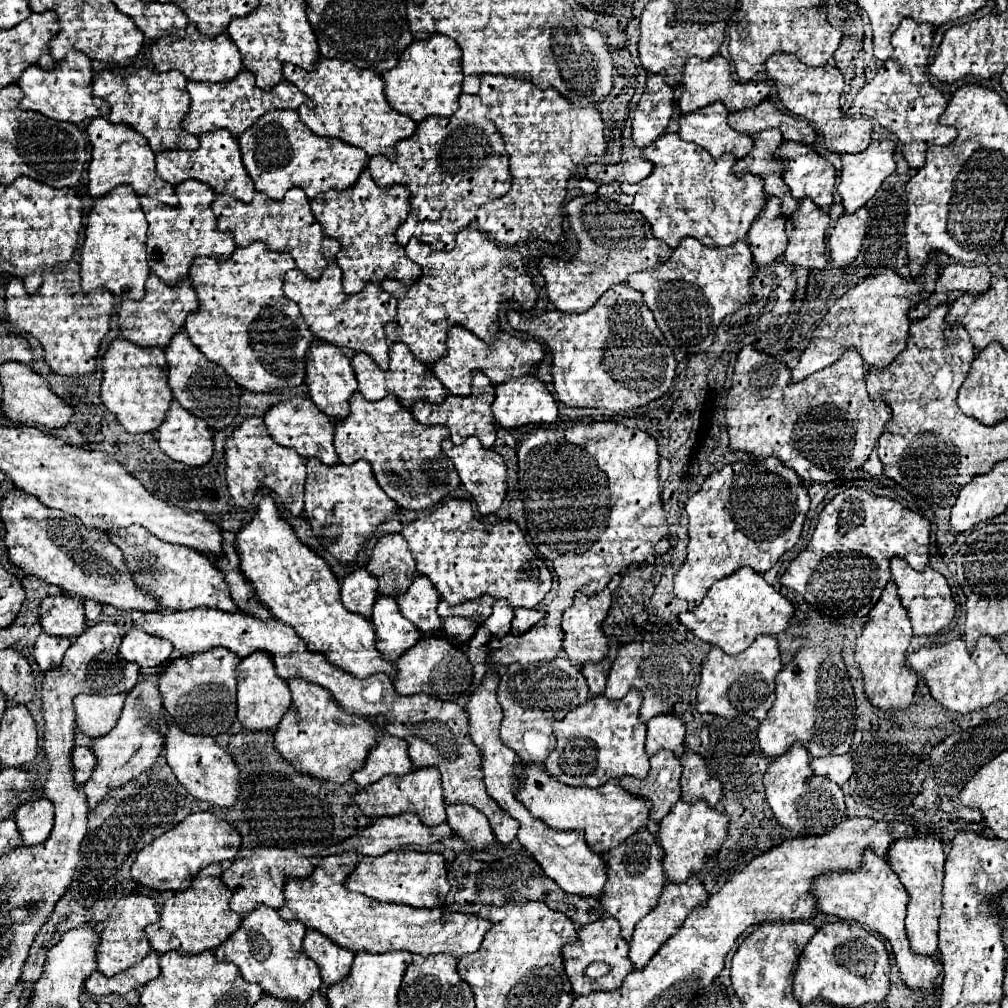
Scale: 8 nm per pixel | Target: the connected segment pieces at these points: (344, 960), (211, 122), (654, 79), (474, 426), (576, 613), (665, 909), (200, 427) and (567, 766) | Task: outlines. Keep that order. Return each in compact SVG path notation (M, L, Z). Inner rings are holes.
M314 929L306 931L302 951L318 965L324 987L340 983L350 973L354 961L354 953L342 949Z
M242 71L234 81L230 83L192 83L188 81L188 93L192 97L190 111L182 123L182 129L192 135L202 135L218 129L228 129L234 137L240 137L248 127L252 127L264 113L276 111L276 109L292 109L296 111L300 105L312 107L312 101L308 101L298 87L294 87L288 81L278 83L272 91L260 91L252 79L250 71Z
M660 73L650 75L632 121L632 139L636 147L648 147L664 133L672 117L672 107L674 87L670 87Z
M476 373L474 375L474 395L470 397L456 397L456 395L448 395L446 401L442 405L432 405L432 403L416 403L412 407L412 415L418 423L422 425L446 425L450 429L450 439L452 443L464 443L466 437L478 437L482 441L482 445L486 449L490 449L496 441L496 419L492 415L492 405L494 401L494 389L490 379L484 373Z
M608 589L600 591L594 597L578 595L574 605L564 613L562 617L562 629L564 629L564 651L568 659L574 665L586 665L586 663L598 663L608 655L608 639L602 631L602 623L608 615L612 603L612 593Z
M692 875L686 883L680 883L680 885L668 883L658 899L658 905L644 919L640 919L634 929L634 935L630 941L630 961L632 961L634 969L644 969L648 965L648 961L658 953L658 949L682 927L688 913L696 907L706 905L706 901L708 901L708 893L696 875Z
M176 401L158 429L158 445L170 459L180 459L188 467L204 467L214 453L212 431Z
M632 689L620 701L610 701L600 695L600 697L590 697L584 707L572 709L562 721L554 723L554 735L558 739L558 743L556 743L556 749L544 761L548 775L552 775L556 781L570 785L570 787L592 787L592 789L602 787L606 781L618 779L624 775L644 779L650 771L650 763L648 763L648 755L644 751L646 725L638 717L640 705L642 705L642 699L640 699L638 691Z

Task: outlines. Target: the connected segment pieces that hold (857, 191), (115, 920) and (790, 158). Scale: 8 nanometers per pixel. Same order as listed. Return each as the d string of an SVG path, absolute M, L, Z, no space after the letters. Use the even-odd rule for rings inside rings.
M882 139L882 141L872 141L870 147L862 153L856 155L842 155L842 171L840 171L840 185L838 191L842 195L842 205L844 205L844 213L854 213L856 209L864 207L868 203L868 199L874 197L874 193L878 191L878 187L882 185L882 181L894 173L896 163L894 163L894 141Z
M128 895L118 899L118 903L114 905L110 917L106 919L102 931L100 931L100 945L98 945L98 969L100 973L104 973L106 977L112 977L116 973L122 973L124 969L136 965L138 961L142 961L148 953L150 953L150 943L144 935L146 925L156 923L160 919L158 913L158 905L152 897L144 897L144 895Z
M782 143L776 151L774 157L784 163L784 183L790 187L790 193L794 199L804 199L810 197L818 207L826 209L832 205L832 195L834 195L834 183L836 183L836 169L832 163L818 153L814 153L808 145L804 143Z

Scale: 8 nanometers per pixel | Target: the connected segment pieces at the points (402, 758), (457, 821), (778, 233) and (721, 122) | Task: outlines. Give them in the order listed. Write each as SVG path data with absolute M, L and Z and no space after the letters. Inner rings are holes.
M382 733L378 743L366 757L366 763L360 771L352 775L352 781L360 787L368 787L382 779L384 775L404 775L412 771L412 761L408 757L406 741Z
M448 805L446 807L448 825L456 835L460 835L470 851L484 851L494 843L494 835L488 819L468 805Z
M768 197L768 205L756 223L748 231L748 245L752 249L754 261L762 267L770 267L786 247L784 215L780 211L780 199Z
M722 103L706 105L696 113L684 113L680 117L680 139L692 141L706 149L712 157L720 157L724 151L734 159L742 159L750 149L752 141L748 135L732 131L726 123L728 111Z

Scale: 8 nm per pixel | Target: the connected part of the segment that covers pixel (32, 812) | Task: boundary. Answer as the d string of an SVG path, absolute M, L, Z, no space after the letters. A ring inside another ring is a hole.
M46 797L28 801L18 807L14 819L22 833L24 845L44 843L54 827L54 805Z

